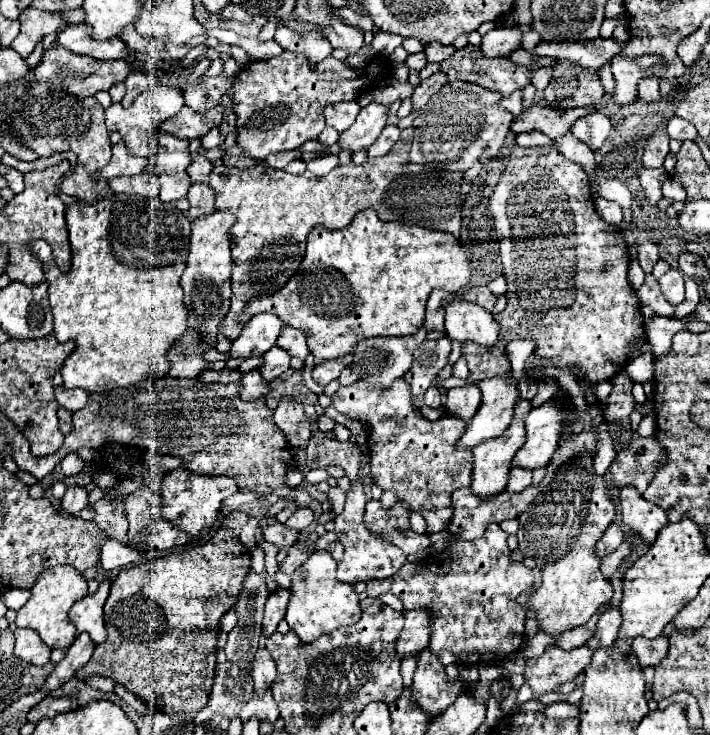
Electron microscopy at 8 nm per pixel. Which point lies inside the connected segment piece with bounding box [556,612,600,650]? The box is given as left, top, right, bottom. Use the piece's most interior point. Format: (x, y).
(575, 638)

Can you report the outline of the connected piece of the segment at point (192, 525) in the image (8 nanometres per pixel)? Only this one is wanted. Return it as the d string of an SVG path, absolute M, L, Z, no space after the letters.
M178 468L178 470L172 470L164 476L164 482L162 482L162 500L164 500L162 516L168 522L182 528L184 532L198 534L204 526L212 526L212 522L218 516L222 500L236 494L236 492L238 492L238 486L228 476L212 478L212 476L200 476L200 474Z

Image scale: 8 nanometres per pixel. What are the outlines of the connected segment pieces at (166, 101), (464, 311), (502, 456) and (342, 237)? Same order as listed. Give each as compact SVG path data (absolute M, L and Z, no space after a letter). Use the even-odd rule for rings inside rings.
M152 86L146 92L142 92L132 108L124 108L122 104L110 104L106 108L106 128L118 130L122 134L122 140L128 144L128 150L134 156L142 156L142 158L152 158L156 154L156 146L158 146L158 134L160 134L160 124L172 116L176 116L180 112L180 108L184 106L184 98L182 92L178 88L172 86Z
M454 300L444 304L446 308L446 334L452 340L476 342L492 346L498 340L498 326L494 316L466 300Z
M512 420L508 430L502 436L478 444L474 452L474 474L472 490L482 498L492 498L496 492L506 488L512 458L522 448L526 438L524 422Z
M368 210L360 212L344 230L330 232L324 226L316 226L308 234L308 248L302 264L288 284L278 292L248 300L246 312L238 318L238 322L246 324L252 316L274 310L286 324L306 334L308 348L316 360L332 360L350 354L362 338L414 334L420 324L424 324L424 310L430 290L442 288L448 292L458 292L468 284L468 278L470 264L466 252L452 234L426 230L420 226L410 228L400 222L382 222L372 210Z

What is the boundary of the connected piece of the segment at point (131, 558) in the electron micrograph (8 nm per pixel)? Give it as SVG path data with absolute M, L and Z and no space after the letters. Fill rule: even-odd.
M108 538L102 546L100 562L102 562L104 570L114 570L114 568L128 568L128 566L140 562L140 558L142 558L142 554L138 550Z

